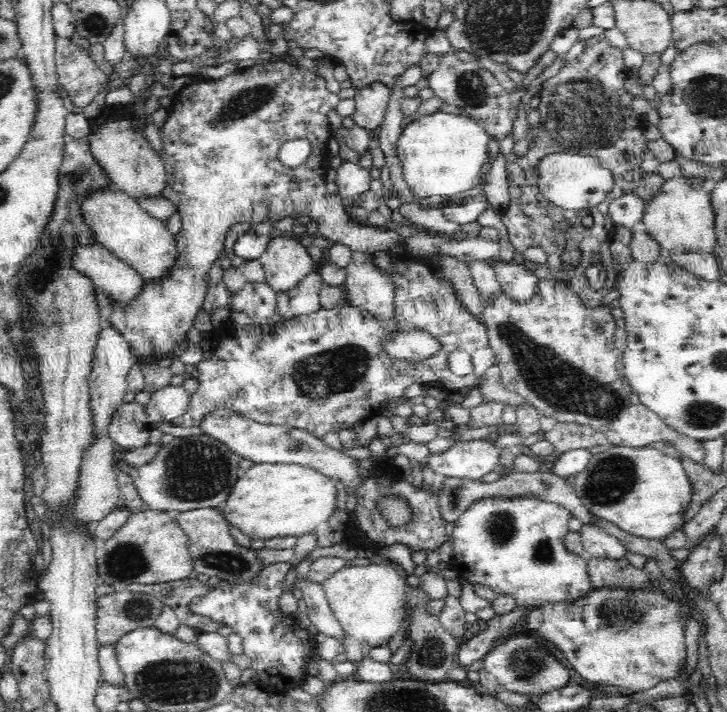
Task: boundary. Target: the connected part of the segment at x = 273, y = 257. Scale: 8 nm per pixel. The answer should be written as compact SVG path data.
M274 237L259 261L264 267L265 281L274 292L295 289L318 264L314 263L300 240Z

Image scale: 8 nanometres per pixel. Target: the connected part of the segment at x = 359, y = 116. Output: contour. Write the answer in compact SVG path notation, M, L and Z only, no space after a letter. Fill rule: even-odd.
M376 84L367 89L359 89L355 96L355 112L352 120L361 129L376 130L383 123L390 90L384 85Z

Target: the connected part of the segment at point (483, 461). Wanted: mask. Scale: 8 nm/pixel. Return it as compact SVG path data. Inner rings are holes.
M488 440L460 442L442 454L430 455L427 464L438 477L456 477L480 481L482 476L496 470L502 450Z

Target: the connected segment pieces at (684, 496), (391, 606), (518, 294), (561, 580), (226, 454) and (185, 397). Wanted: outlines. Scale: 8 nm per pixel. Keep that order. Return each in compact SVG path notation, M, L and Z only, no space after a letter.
M620 447L594 454L573 479L576 494L596 518L614 524L620 530L646 540L660 540L684 529L686 510L694 488L682 467L681 458L671 458L654 447Z
M376 561L367 566L345 566L328 576L322 585L322 591L328 601L328 606L332 616L342 625L348 637L360 641L366 649L386 646L394 633L403 623L406 612L404 604L406 600L405 590L408 585L404 577L398 573L385 561Z
M495 259L492 265L501 290L516 302L524 302L536 294L539 280L523 264L512 264L502 259Z
M484 497L474 501L473 504L464 512L460 519L454 522L453 537L455 540L455 552L456 552L456 563L454 569L457 570L459 576L464 578L466 582L475 584L482 584L486 588L490 588L494 592L495 596L508 595L510 598L516 601L516 608L527 610L537 609L542 605L571 605L573 602L579 601L587 596L595 586L592 584L591 578L589 577L587 562L584 556L576 554L567 548L565 545L566 535L570 532L568 529L568 523L571 519L570 512L553 504L552 502L544 502L540 499L528 498L528 497L516 497L516 498L502 498L502 497Z
M203 433L192 434L174 438L169 444L160 446L149 462L136 469L133 481L139 497L156 511L218 508L239 478L236 472L241 460L238 454L231 452L222 442Z
M164 386L152 392L150 401L144 407L150 423L171 422L182 417L189 406L191 394L183 386Z

